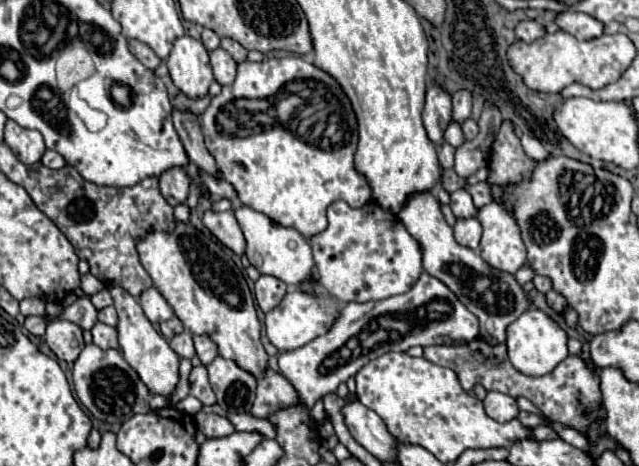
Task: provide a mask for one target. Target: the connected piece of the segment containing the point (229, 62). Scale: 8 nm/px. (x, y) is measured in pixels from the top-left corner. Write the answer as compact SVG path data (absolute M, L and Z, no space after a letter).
M214 49L210 51L210 63L212 63L212 71L214 77L220 85L230 85L236 77L236 61L222 49Z

